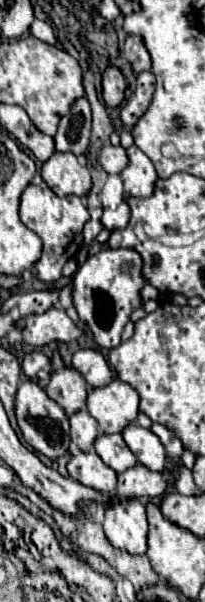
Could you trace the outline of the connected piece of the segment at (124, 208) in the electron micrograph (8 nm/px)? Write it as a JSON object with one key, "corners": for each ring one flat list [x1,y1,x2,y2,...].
{"corners":[[122,202,116,210,110,210,110,208,104,208,104,214,102,214,102,224,106,230,114,230,114,228,124,228,130,220,130,208,126,202]]}

